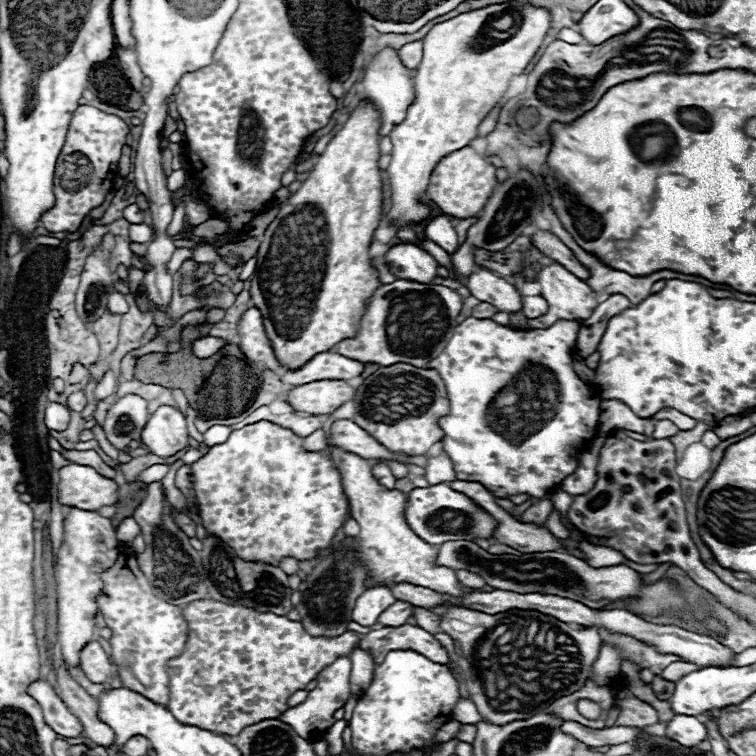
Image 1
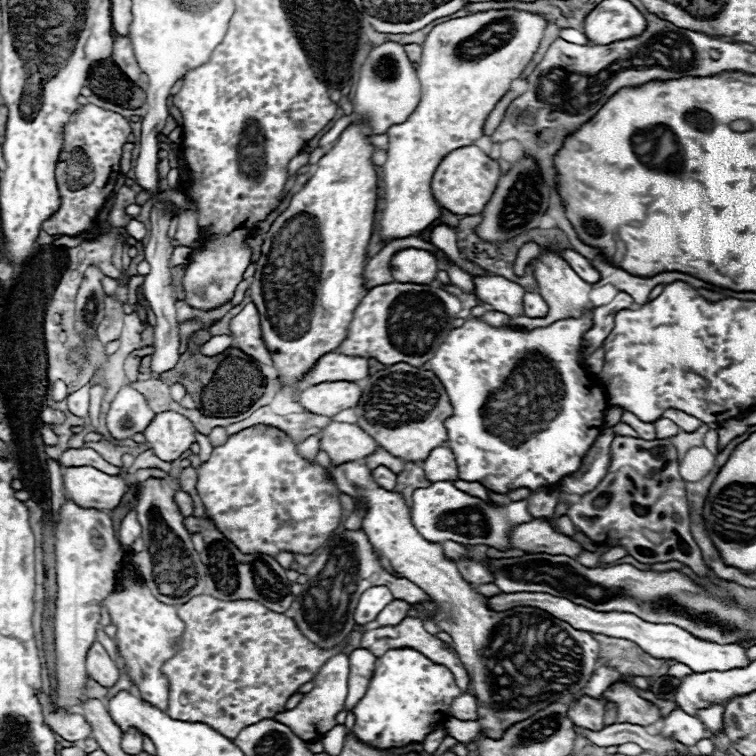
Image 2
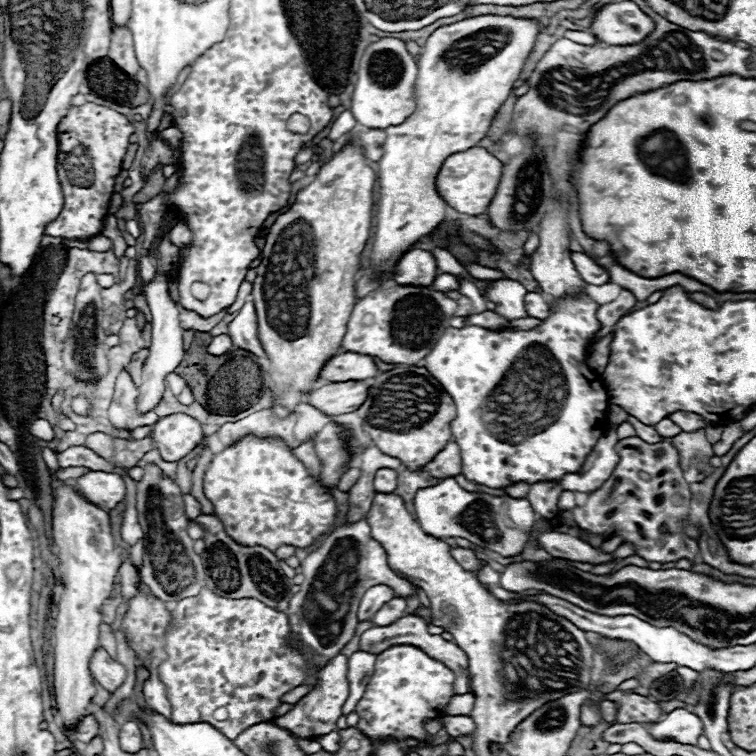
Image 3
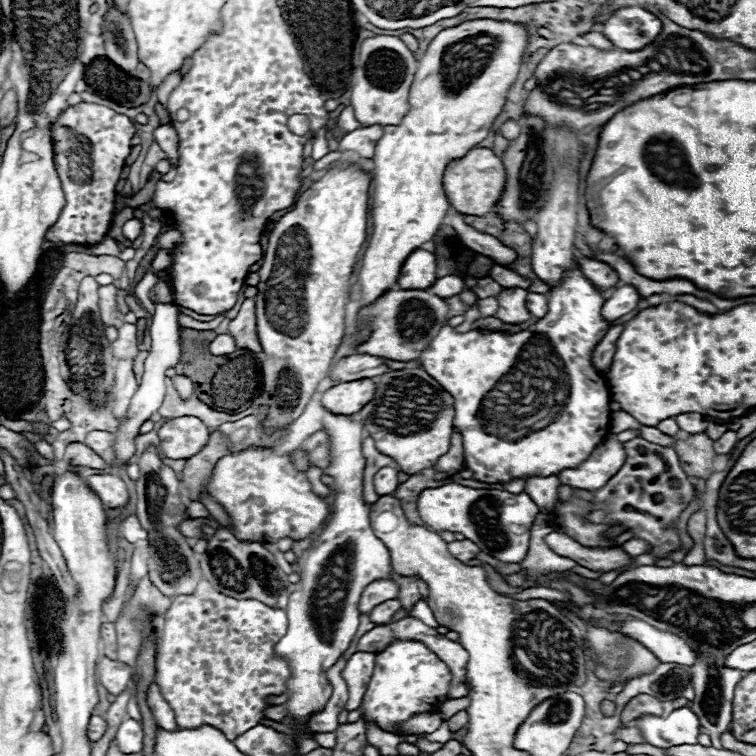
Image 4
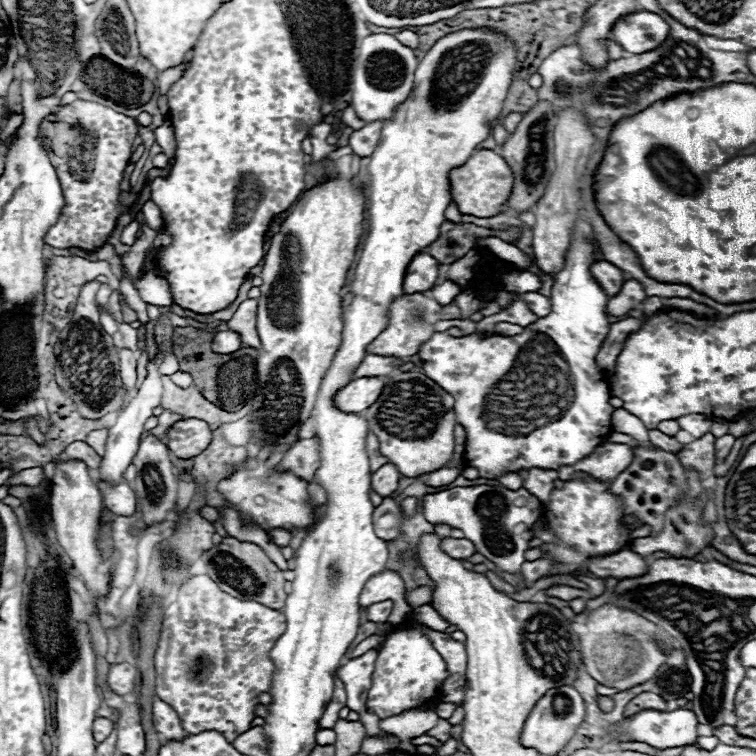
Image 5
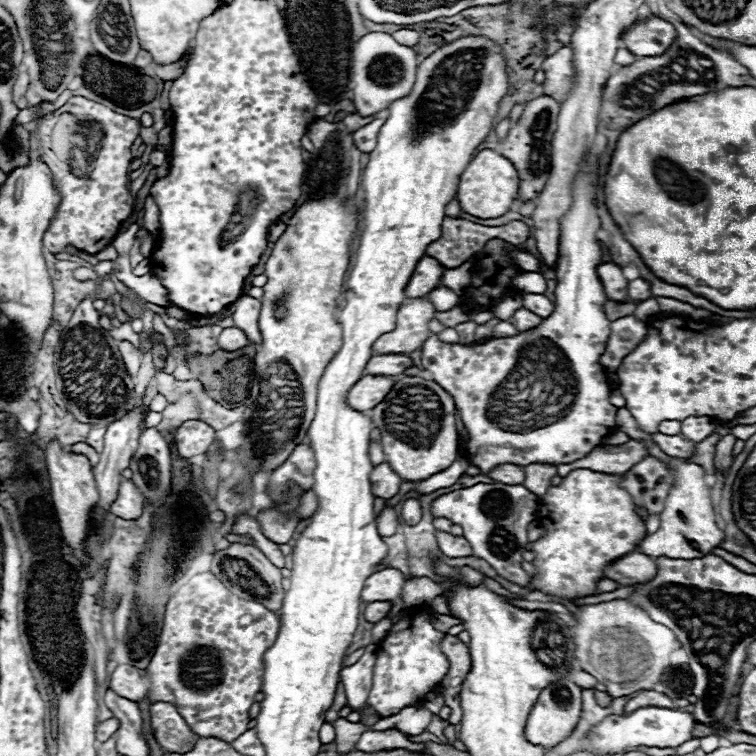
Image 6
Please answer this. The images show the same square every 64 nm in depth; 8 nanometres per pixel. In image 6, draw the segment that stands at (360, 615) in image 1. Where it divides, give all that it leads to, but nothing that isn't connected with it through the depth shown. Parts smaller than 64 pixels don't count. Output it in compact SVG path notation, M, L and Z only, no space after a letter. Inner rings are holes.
M386 568L380 572L374 572L364 588L362 588L362 600L368 604L372 600L392 600L396 604L396 616L400 618L402 612L408 608L402 600L400 600L400 592L404 586L404 576L400 570L396 568Z

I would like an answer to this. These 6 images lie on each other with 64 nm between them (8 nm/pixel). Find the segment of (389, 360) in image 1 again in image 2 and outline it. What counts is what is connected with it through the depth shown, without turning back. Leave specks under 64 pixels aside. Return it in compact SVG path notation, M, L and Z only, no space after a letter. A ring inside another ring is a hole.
M392 282L376 286L362 298L358 308L354 310L348 336L336 348L336 352L344 352L348 356L376 358L386 366L398 362L422 366L434 356L438 346L454 328L452 322L460 308L460 300L436 284Z

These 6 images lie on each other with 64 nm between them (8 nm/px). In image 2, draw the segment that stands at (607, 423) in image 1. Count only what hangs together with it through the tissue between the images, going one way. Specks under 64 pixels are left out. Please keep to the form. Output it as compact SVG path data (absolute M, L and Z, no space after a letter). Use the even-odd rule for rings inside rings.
M624 410L622 422L630 424L630 426L632 426L632 428L638 432L638 436L640 436L642 440L654 440L654 438L656 438L654 424L648 424L648 422L642 422L642 420L638 420L638 418L636 418L632 412L628 412L628 410Z

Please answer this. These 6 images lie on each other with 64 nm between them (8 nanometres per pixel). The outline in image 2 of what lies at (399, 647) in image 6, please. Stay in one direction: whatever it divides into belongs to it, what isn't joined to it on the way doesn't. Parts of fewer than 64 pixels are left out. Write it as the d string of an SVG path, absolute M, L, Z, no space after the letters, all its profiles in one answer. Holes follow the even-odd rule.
M392 648L376 660L368 692L352 710L356 716L352 732L380 750L424 742L432 732L430 726L442 722L440 718L448 716L452 700L462 694L454 684L454 676L446 666L428 660L414 648Z

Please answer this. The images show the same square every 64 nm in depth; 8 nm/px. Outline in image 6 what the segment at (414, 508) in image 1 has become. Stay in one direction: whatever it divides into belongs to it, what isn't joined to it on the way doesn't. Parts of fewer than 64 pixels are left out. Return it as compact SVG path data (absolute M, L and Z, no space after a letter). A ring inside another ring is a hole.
M494 482L494 484L476 484L440 496L432 504L432 514L446 516L454 524L460 524L464 530L464 538L472 544L472 554L476 558L486 560L504 580L526 586L530 582L530 576L526 570L522 570L524 562L522 552L526 550L528 544L526 528L532 520L536 520L536 506L538 496L526 490L522 484L508 486Z

